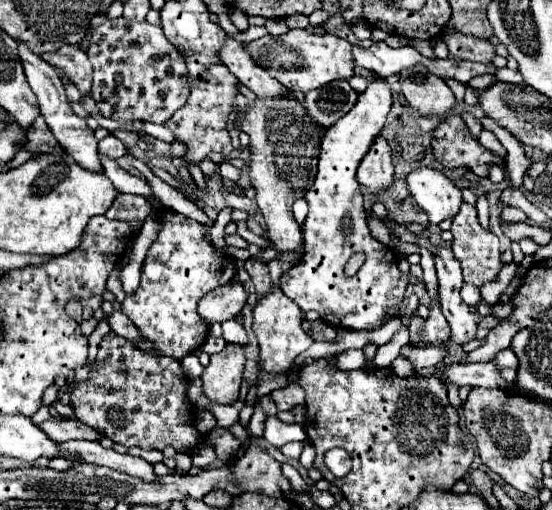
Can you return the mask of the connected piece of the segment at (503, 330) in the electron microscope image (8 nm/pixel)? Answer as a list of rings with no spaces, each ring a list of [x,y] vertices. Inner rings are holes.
[[[506,321],[506,323],[498,325],[498,327],[494,327],[494,329],[488,333],[486,343],[484,343],[482,347],[470,351],[464,361],[466,361],[466,363],[492,361],[498,351],[510,347],[510,341],[512,341],[512,337],[514,337],[516,333],[518,333],[518,325],[516,325],[516,323],[510,323],[510,321]]]

